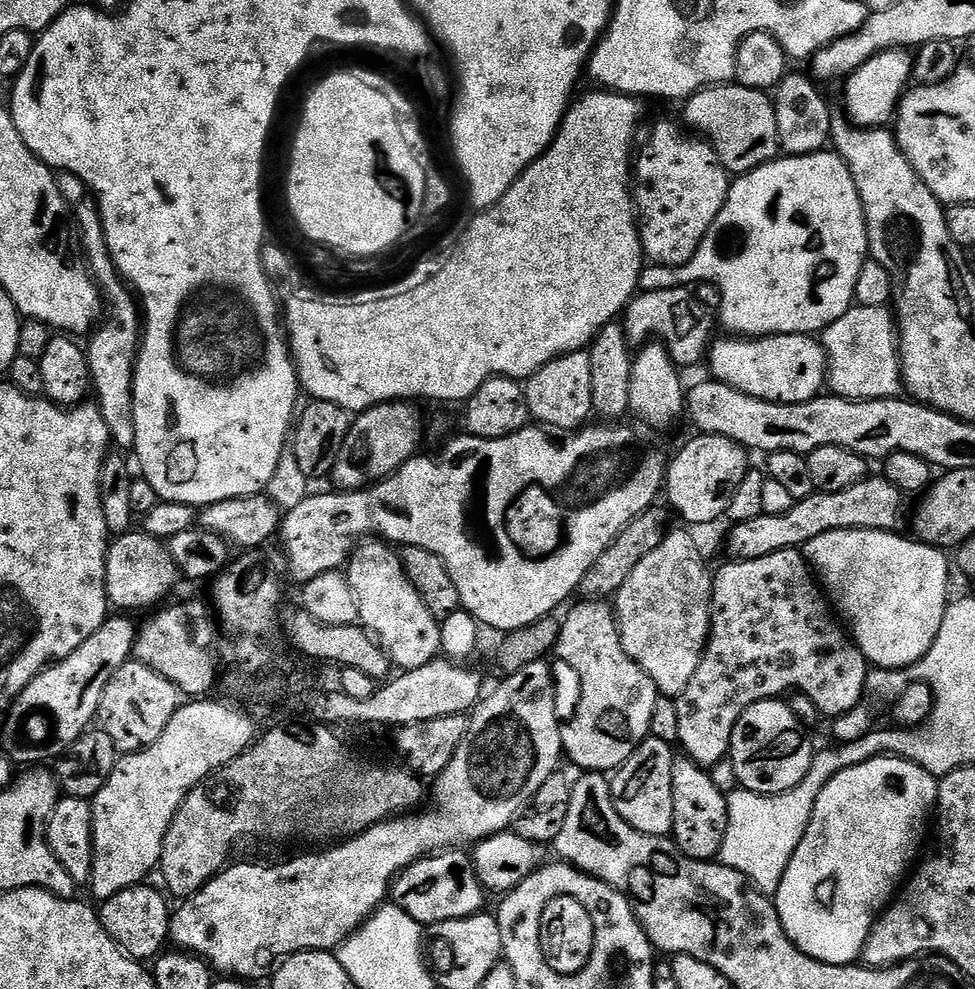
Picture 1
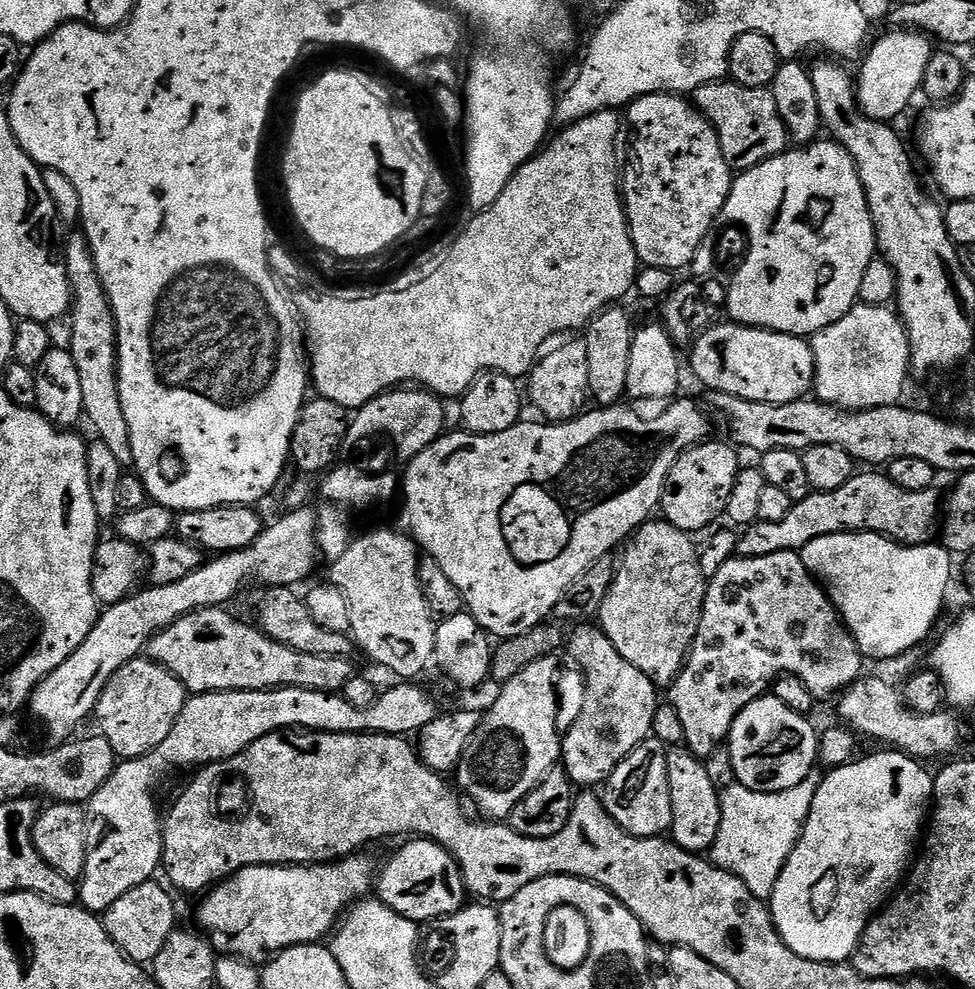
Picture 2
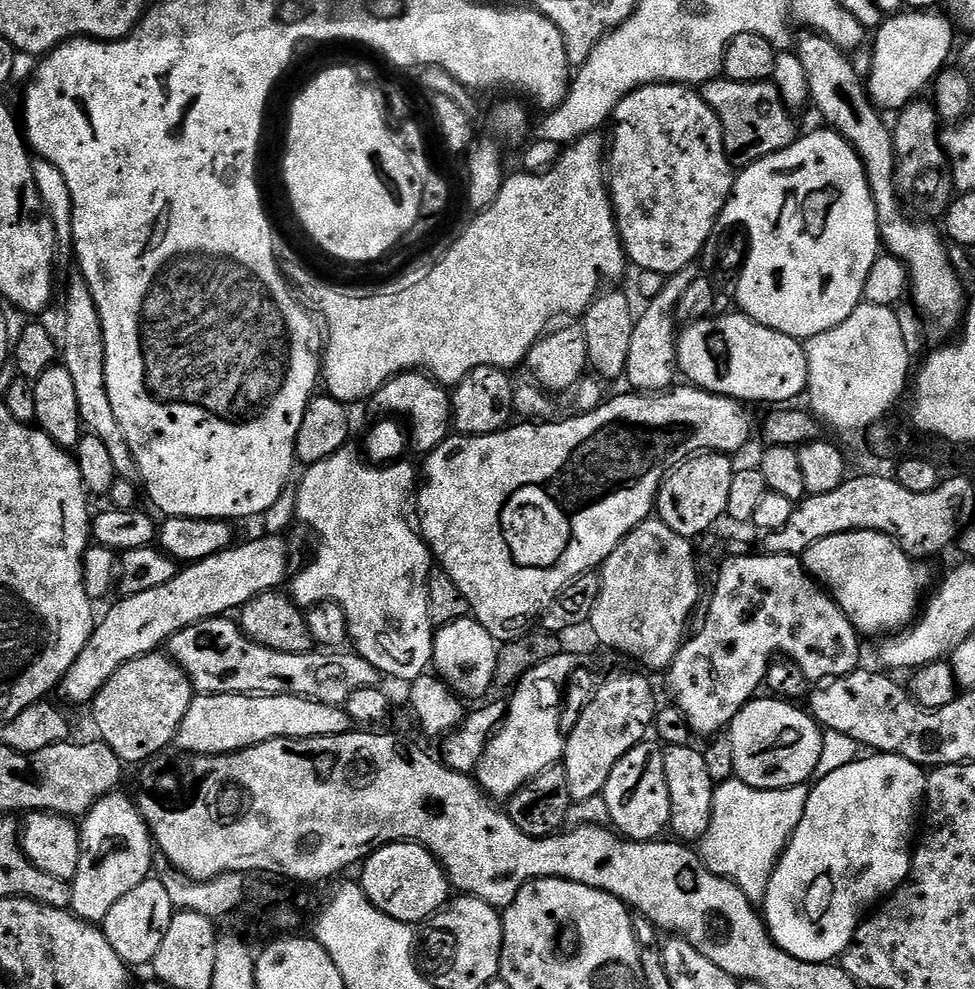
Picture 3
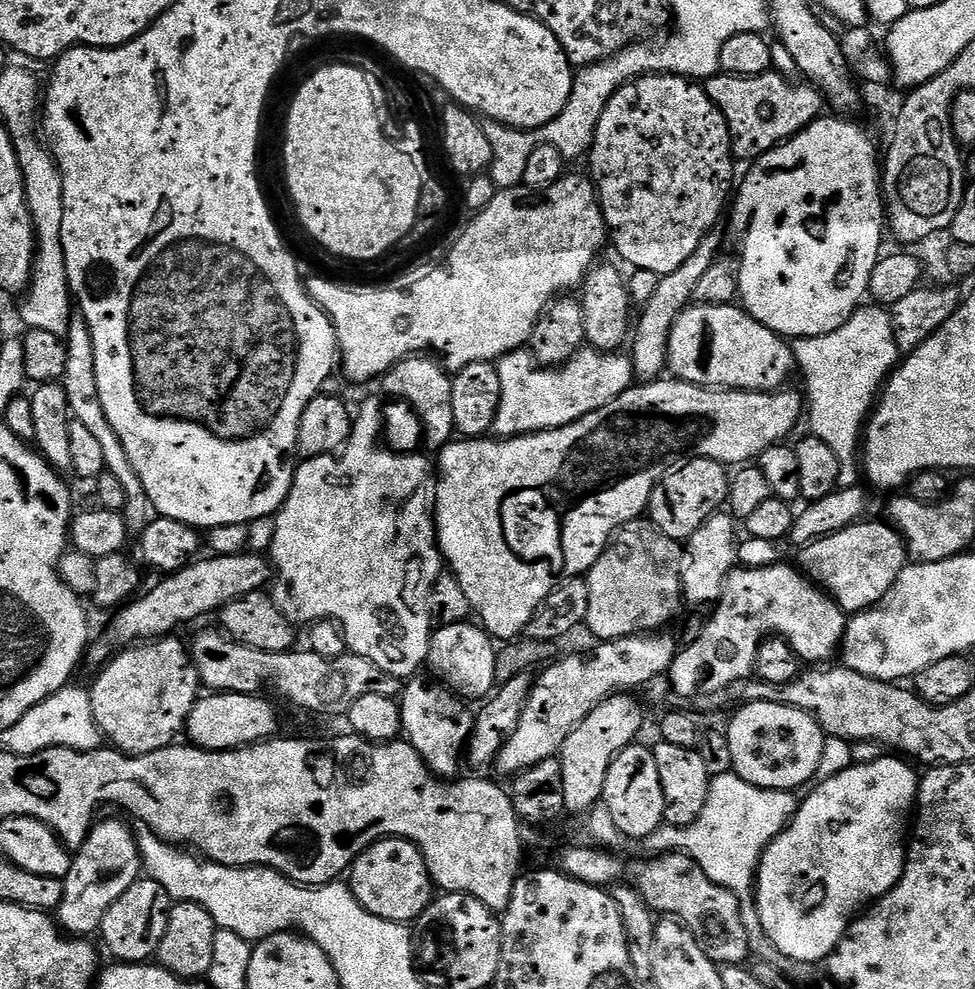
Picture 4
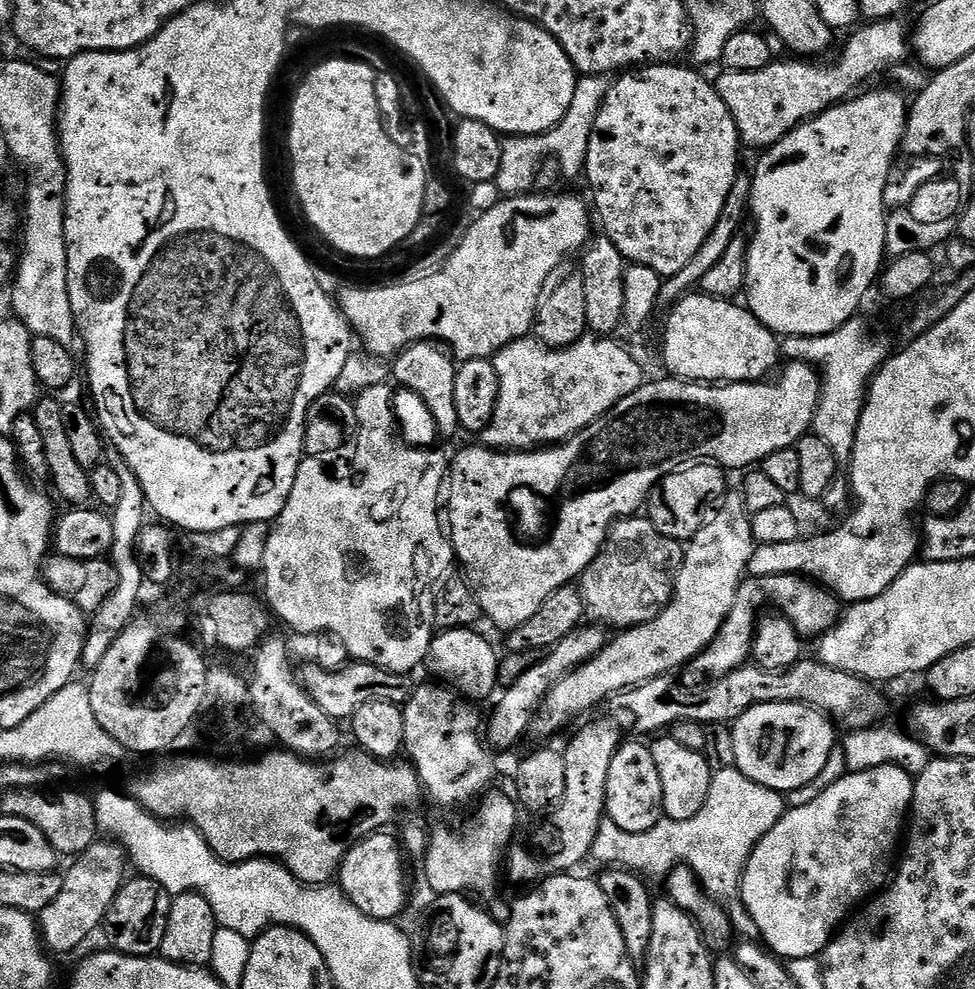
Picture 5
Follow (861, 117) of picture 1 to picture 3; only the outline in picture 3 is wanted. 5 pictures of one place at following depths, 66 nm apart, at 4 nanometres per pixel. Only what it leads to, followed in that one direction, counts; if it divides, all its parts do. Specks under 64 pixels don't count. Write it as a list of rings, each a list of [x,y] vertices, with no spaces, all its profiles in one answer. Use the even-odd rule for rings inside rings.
[[[906,11],[889,15],[874,32],[876,53],[872,56],[872,73],[866,76],[866,91],[872,103],[881,110],[899,110],[917,99],[923,93],[920,91],[944,71],[957,47],[957,29],[947,15]]]

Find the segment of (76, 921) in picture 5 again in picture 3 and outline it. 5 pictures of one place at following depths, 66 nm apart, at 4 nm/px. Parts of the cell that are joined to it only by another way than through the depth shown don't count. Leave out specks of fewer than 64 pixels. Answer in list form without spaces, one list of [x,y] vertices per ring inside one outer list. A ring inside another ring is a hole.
[[[123,791],[111,792],[91,808],[82,818],[80,829],[80,857],[78,874],[72,885],[72,913],[87,924],[103,925],[106,914],[138,882],[149,879],[152,868],[154,841],[148,823],[142,818],[135,799],[123,796]]]

